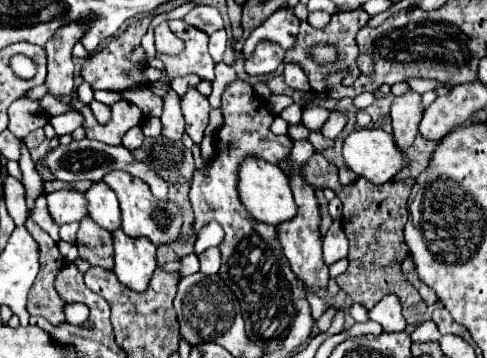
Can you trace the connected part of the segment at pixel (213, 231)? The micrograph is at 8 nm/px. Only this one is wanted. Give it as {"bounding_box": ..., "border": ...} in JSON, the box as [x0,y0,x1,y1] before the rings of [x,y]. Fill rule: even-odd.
{"bounding_box":[194,221,224,255],"border":[[[216,221],[206,223],[206,225],[198,231],[198,241],[196,241],[196,245],[194,245],[196,255],[200,255],[202,251],[206,251],[206,249],[210,249],[210,247],[218,247],[218,245],[222,243],[222,239],[224,239],[222,227],[220,227]]]}

